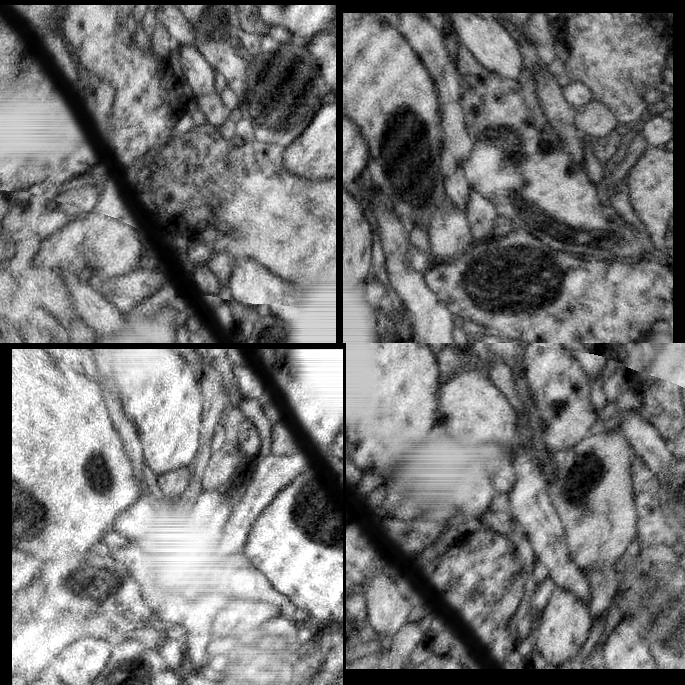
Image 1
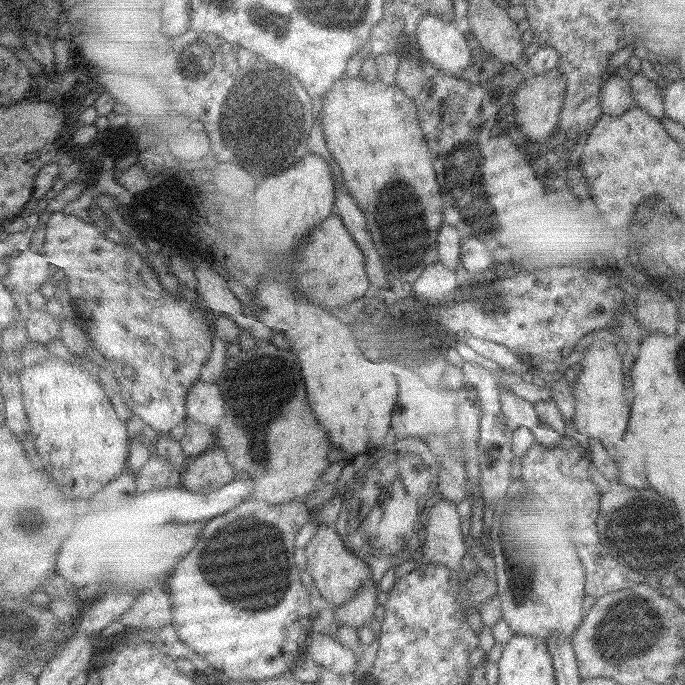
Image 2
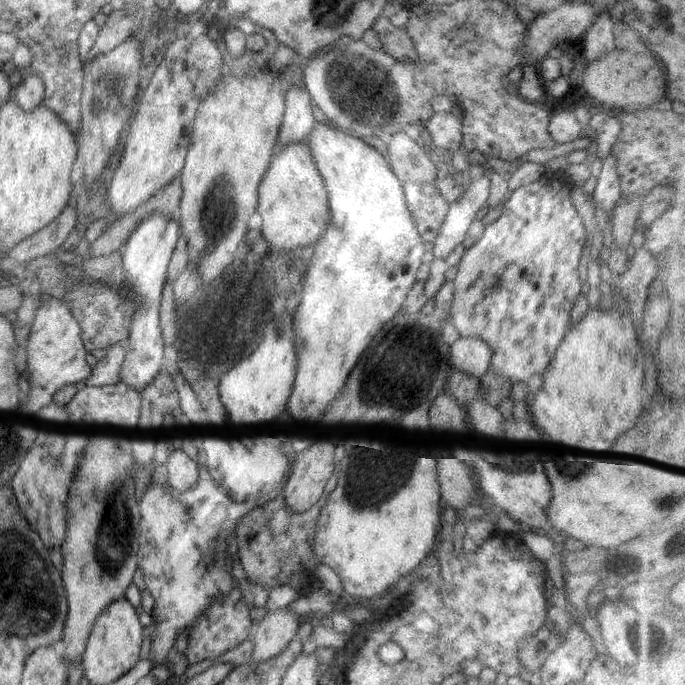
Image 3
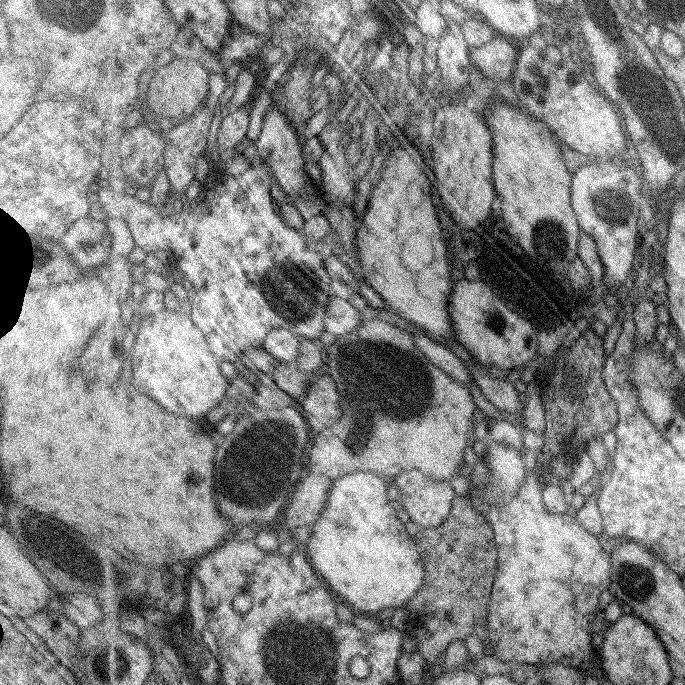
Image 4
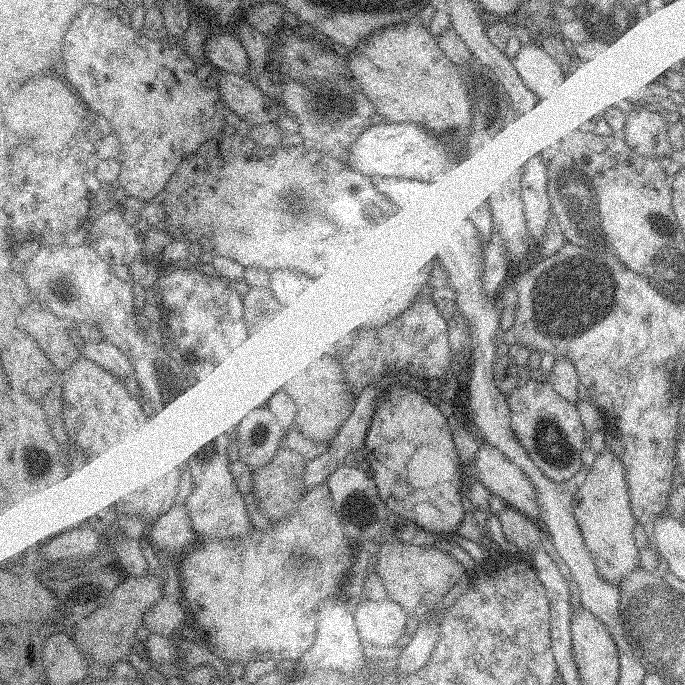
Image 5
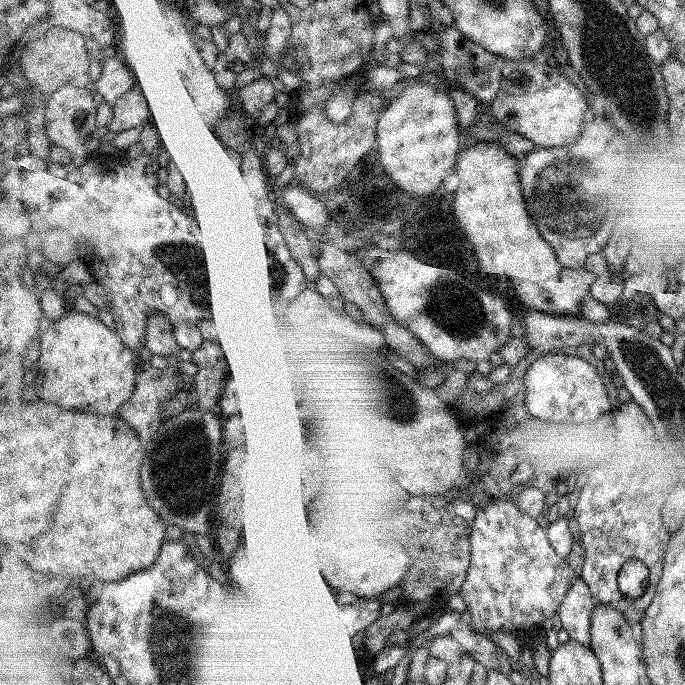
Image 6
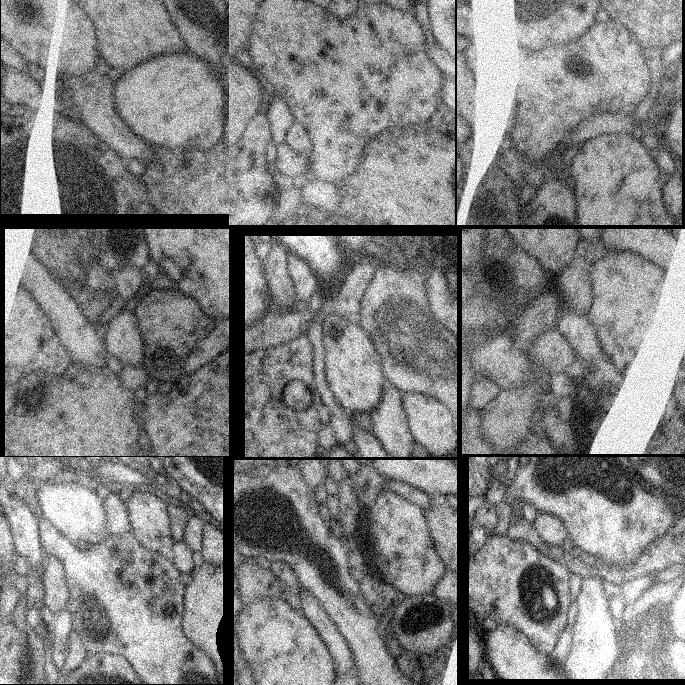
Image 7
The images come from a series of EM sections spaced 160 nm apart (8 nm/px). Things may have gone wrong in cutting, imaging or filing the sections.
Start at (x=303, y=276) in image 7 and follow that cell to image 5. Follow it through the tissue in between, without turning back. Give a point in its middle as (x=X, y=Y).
(x=545, y=565)

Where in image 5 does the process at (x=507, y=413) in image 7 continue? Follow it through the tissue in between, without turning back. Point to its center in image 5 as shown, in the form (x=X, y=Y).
(x=107, y=635)

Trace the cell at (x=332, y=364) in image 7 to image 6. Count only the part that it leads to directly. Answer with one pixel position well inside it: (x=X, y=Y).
(x=577, y=683)

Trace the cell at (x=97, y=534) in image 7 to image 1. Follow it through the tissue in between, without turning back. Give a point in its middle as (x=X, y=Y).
(x=489, y=40)

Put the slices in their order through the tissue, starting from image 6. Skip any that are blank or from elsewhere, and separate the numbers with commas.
6, 4, 3, 2, 1, 5, 7

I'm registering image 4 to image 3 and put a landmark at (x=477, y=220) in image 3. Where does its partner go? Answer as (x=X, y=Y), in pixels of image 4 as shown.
(x=293, y=221)

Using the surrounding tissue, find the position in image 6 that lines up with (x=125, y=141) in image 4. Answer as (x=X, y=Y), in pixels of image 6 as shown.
(x=0, y=116)

